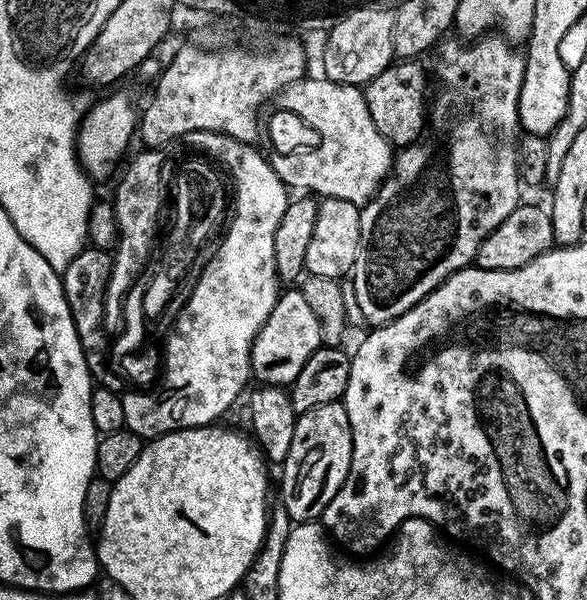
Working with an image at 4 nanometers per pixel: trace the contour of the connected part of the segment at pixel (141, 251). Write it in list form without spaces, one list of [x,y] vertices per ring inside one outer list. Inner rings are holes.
[[[161,148],[141,150],[141,153],[120,173],[117,197],[113,200],[113,212],[117,215],[117,253],[112,253],[109,281],[105,287],[105,330],[117,338],[127,328],[127,301],[137,284],[139,274],[149,263],[151,249],[141,244],[141,228],[145,228],[145,240],[155,240],[165,202],[166,153]]]

